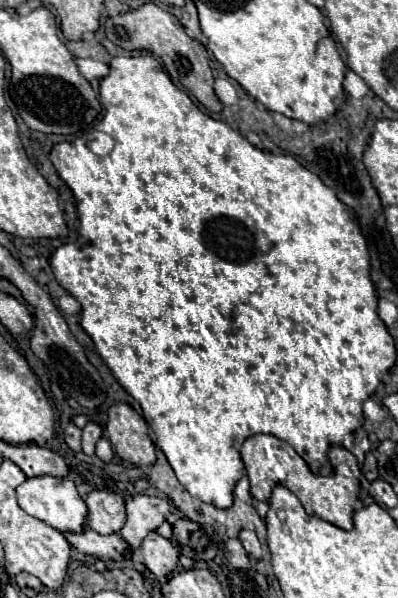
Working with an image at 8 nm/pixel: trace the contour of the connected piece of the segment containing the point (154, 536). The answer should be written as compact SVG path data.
M152 531L144 537L140 549L144 555L146 567L156 577L168 577L178 565L178 549L172 545L172 541L164 539L156 531Z

